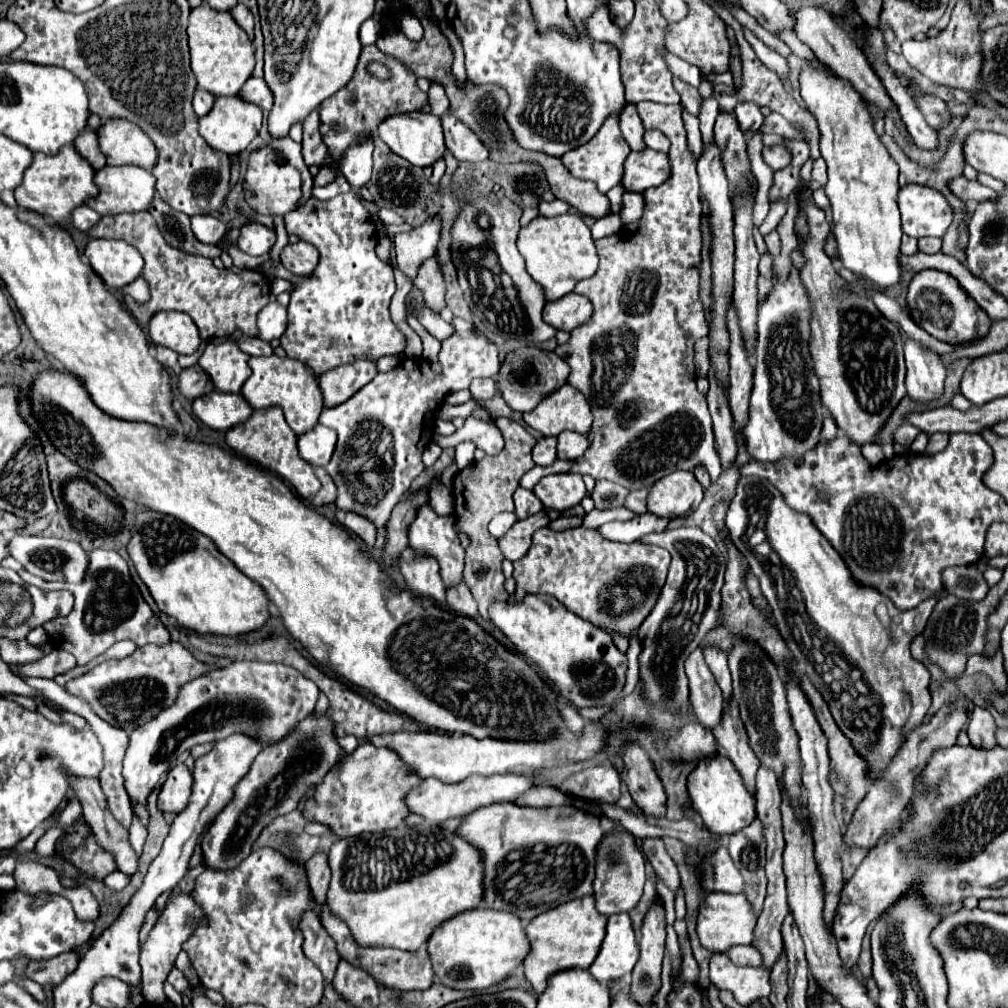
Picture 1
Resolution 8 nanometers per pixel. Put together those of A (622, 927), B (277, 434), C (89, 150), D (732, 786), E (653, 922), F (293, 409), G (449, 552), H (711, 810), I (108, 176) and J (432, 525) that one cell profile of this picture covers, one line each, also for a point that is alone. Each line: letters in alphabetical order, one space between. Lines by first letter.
A
B
C
D H
E
F
G J
I

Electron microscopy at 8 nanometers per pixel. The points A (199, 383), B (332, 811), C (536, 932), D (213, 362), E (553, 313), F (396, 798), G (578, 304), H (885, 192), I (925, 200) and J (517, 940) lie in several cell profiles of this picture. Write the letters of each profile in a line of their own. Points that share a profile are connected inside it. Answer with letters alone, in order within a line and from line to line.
A
B F
C
D
E G
H
I
J

